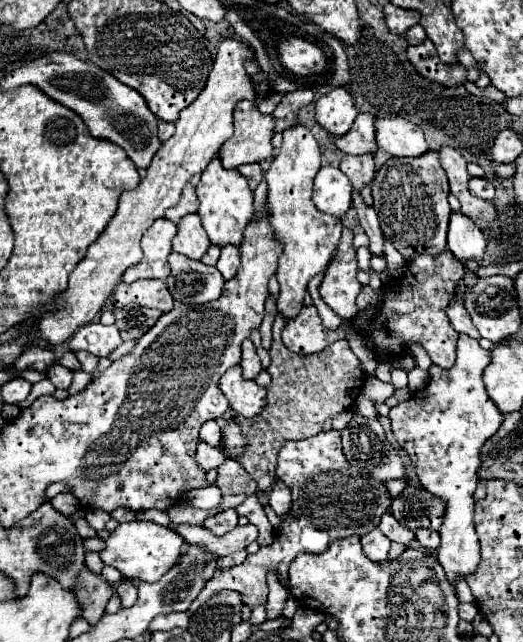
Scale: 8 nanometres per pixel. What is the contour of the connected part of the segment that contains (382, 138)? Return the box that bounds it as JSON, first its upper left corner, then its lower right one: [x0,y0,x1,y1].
[375,117,429,157]

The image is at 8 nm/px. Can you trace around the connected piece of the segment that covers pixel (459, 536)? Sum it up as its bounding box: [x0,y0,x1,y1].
[389,335,503,585]

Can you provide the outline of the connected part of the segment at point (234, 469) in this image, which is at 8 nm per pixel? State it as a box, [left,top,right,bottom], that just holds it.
[215,459,257,509]

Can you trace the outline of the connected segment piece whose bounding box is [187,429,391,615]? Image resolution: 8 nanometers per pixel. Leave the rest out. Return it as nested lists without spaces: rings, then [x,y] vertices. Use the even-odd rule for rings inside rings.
[[[335,429],[325,433],[321,431],[319,435],[303,441],[287,441],[277,457],[277,477],[293,493],[293,515],[283,519],[279,531],[275,531],[271,547],[261,547],[255,555],[247,555],[247,559],[237,567],[217,569],[213,579],[205,583],[199,597],[191,603],[187,611],[189,615],[193,615],[195,609],[199,609],[199,605],[203,605],[213,593],[223,589],[239,591],[243,595],[243,603],[251,607],[267,603],[265,575],[269,569],[275,569],[278,581],[287,584],[289,565],[301,551],[319,553],[339,537],[365,535],[377,527],[379,517],[391,505],[385,485],[379,485],[361,473],[349,473],[349,465],[341,451],[341,433]]]

